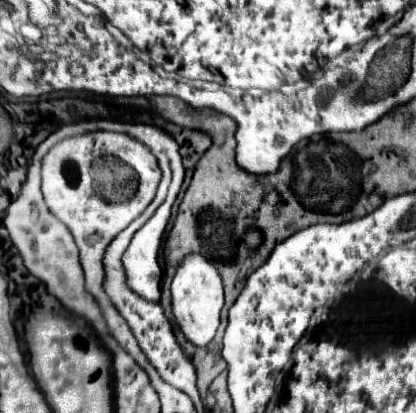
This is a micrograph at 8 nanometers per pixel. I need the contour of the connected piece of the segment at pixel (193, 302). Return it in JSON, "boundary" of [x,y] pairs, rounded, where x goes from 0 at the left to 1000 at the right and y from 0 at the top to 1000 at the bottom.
{"boundary":[[[447,617],[413,680],[413,748],[423,782],[447,811],[447,821],[476,840],[500,835],[514,821],[519,797],[529,787],[534,743],[538,743],[538,700],[519,646],[500,627],[486,627],[486,617]]]}

